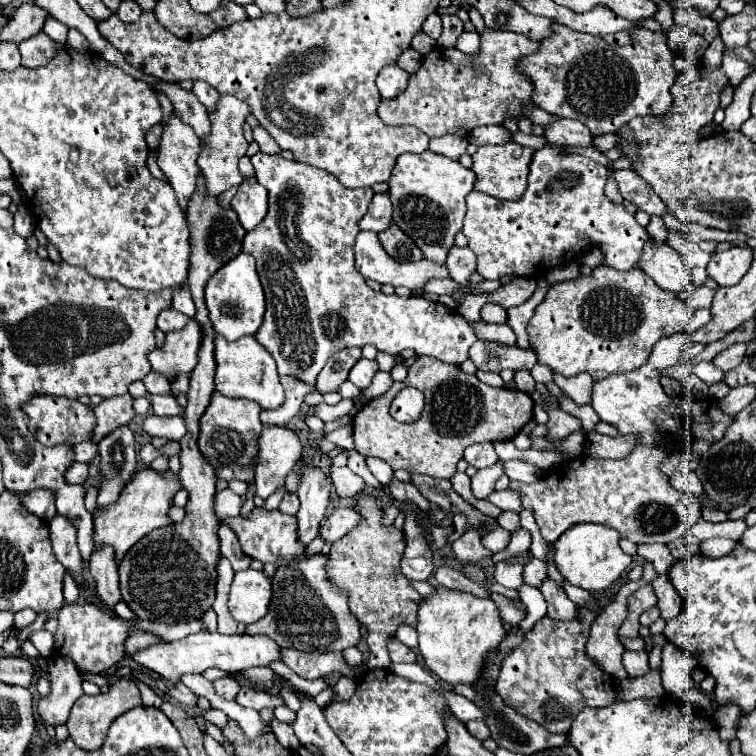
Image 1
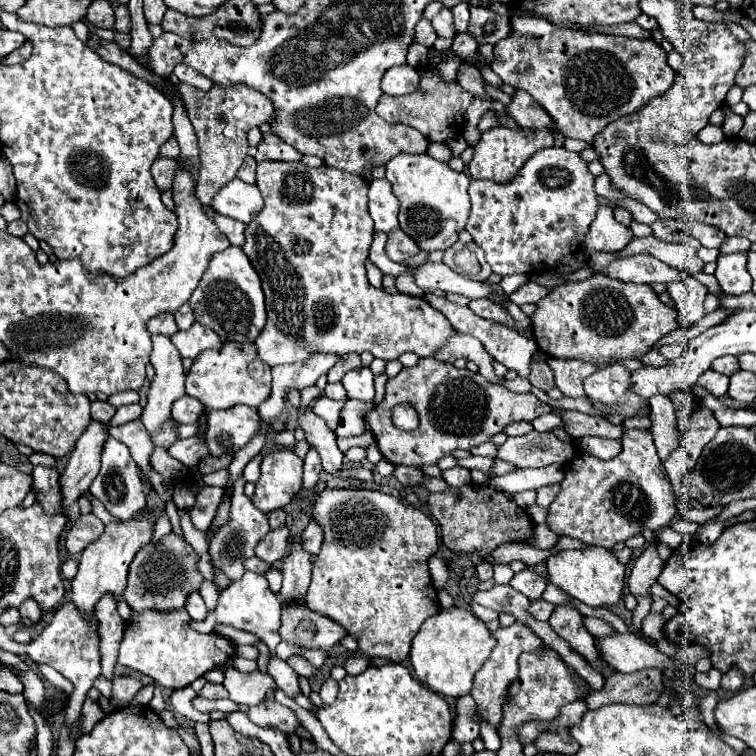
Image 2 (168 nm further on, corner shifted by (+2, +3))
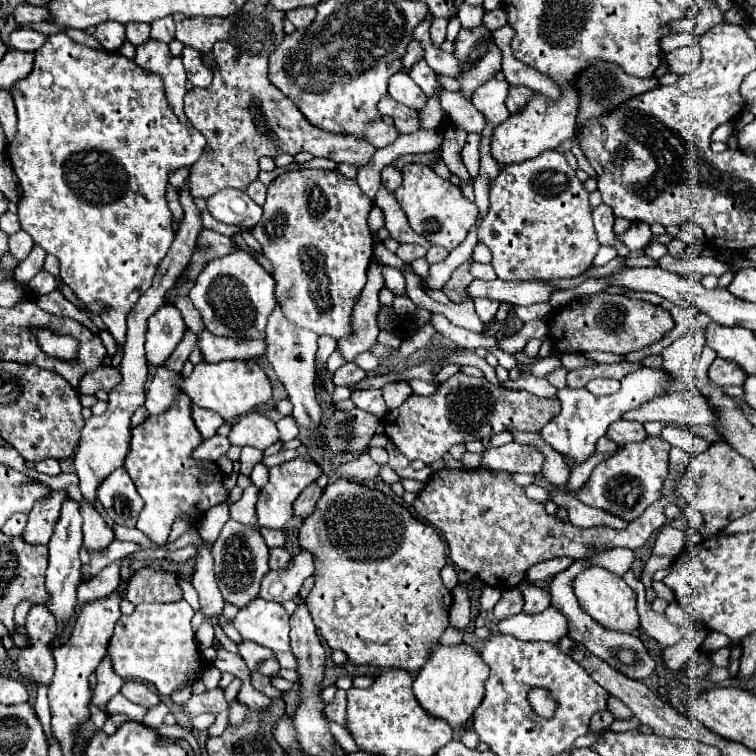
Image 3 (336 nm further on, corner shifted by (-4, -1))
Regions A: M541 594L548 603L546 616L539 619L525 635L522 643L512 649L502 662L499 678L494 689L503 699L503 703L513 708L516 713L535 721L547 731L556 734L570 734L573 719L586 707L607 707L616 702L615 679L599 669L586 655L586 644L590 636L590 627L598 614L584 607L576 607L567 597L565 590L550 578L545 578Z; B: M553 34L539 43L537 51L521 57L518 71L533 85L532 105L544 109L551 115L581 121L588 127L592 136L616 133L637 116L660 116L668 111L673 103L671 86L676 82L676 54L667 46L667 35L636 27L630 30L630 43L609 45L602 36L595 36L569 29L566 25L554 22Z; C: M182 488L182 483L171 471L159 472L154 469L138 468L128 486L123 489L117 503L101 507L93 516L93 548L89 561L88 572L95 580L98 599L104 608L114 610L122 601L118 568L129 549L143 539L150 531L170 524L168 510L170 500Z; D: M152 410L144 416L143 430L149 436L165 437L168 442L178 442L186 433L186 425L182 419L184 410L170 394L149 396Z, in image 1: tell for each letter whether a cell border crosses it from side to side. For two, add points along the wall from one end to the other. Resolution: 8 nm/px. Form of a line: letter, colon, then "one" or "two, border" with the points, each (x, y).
A: two, border (578, 608), (578, 616), (568, 620), (557, 620), (545, 616)
B: one
C: two, border (94, 550), (108, 545), (112, 549), (113, 558), (118, 566)
D: two, border (151, 413), (159, 416), (181, 416)

